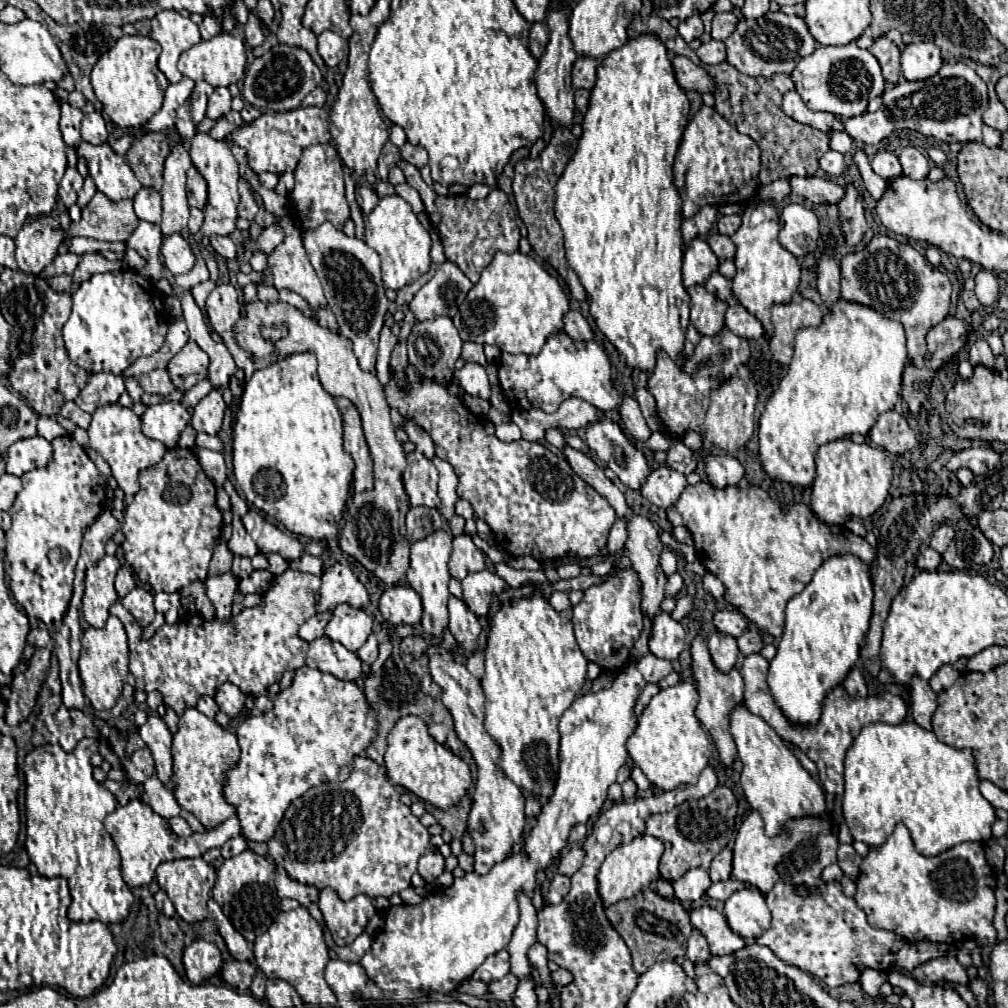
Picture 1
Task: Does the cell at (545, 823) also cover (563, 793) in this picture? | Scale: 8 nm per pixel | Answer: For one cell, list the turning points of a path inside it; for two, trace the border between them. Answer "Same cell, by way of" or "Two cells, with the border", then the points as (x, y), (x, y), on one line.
Same cell, by way of (553, 808)

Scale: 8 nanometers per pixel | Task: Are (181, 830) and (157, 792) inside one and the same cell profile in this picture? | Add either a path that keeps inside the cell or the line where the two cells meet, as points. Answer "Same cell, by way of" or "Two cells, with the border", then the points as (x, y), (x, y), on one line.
Two cells, with the border (168, 819), (176, 816), (181, 816), (181, 818), (185, 818), (189, 826), (191, 827), (193, 833)

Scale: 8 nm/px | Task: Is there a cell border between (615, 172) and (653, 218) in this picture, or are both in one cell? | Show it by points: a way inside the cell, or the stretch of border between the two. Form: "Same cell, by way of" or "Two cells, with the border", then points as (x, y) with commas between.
Same cell, by way of (614, 192), (641, 221)

